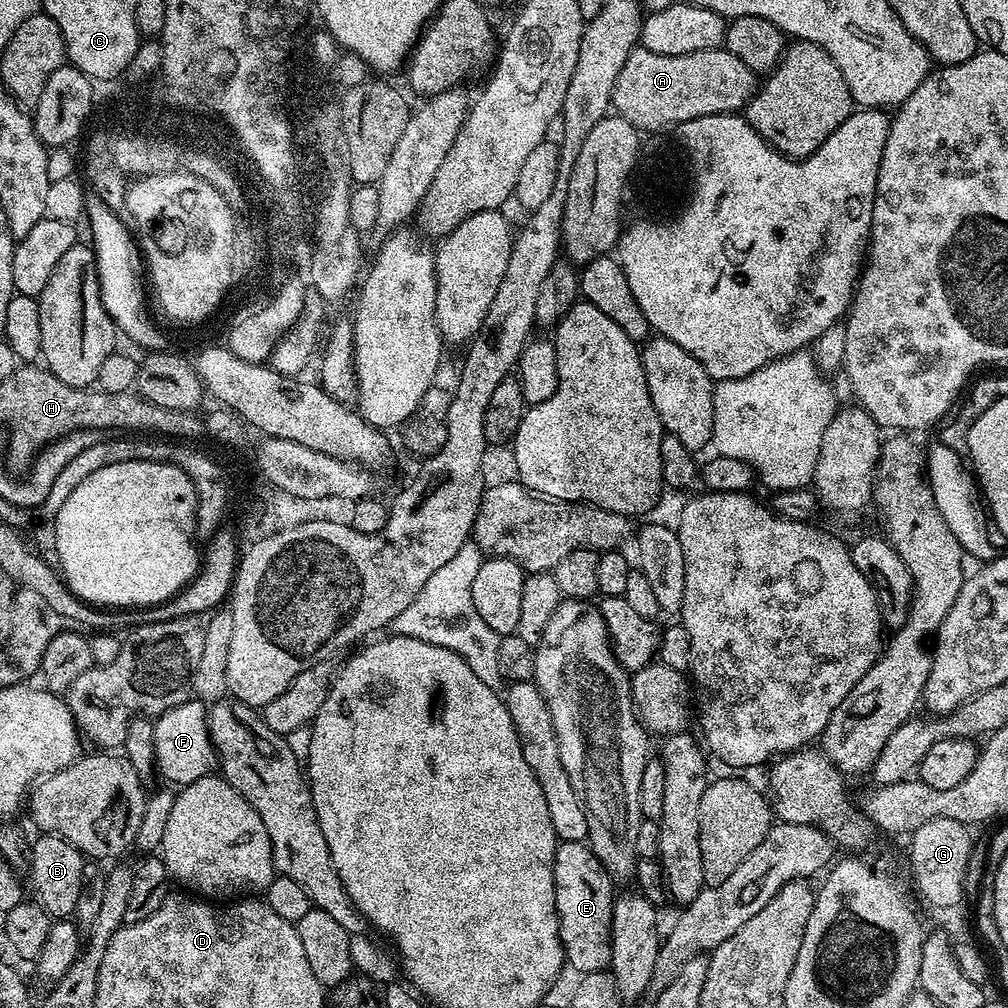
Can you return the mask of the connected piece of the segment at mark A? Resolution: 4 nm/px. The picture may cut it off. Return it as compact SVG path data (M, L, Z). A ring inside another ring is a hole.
M637 46L626 58L626 64L614 83L611 107L615 115L628 120L641 133L660 134L677 124L685 124L694 118L706 118L710 114L733 114L751 100L758 87L758 76L748 69L746 62L734 58L728 49L721 46L710 50L698 50L694 54L654 54L643 46Z

